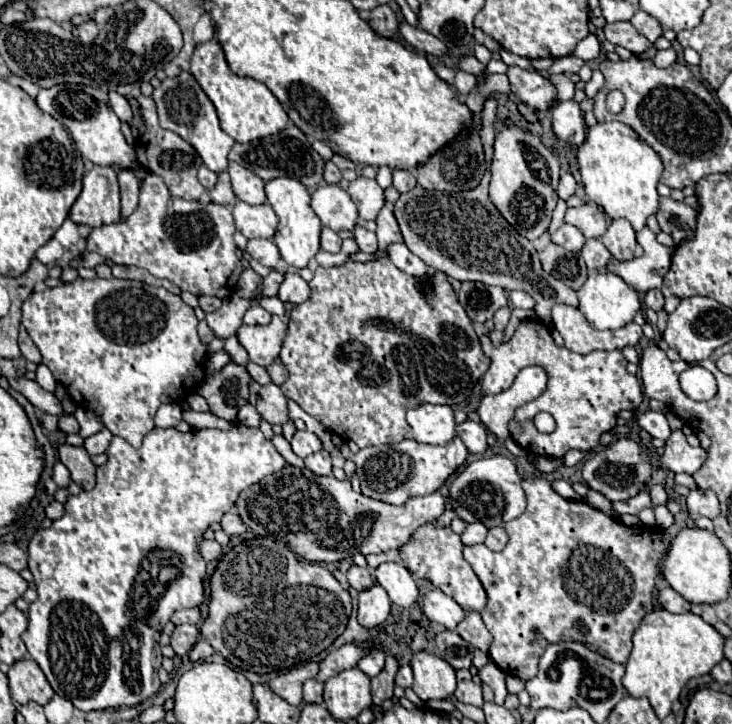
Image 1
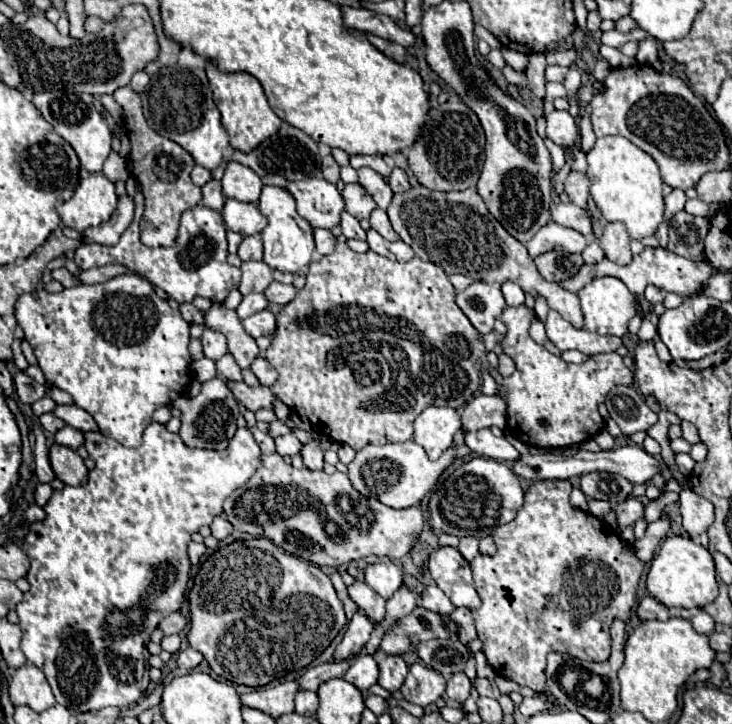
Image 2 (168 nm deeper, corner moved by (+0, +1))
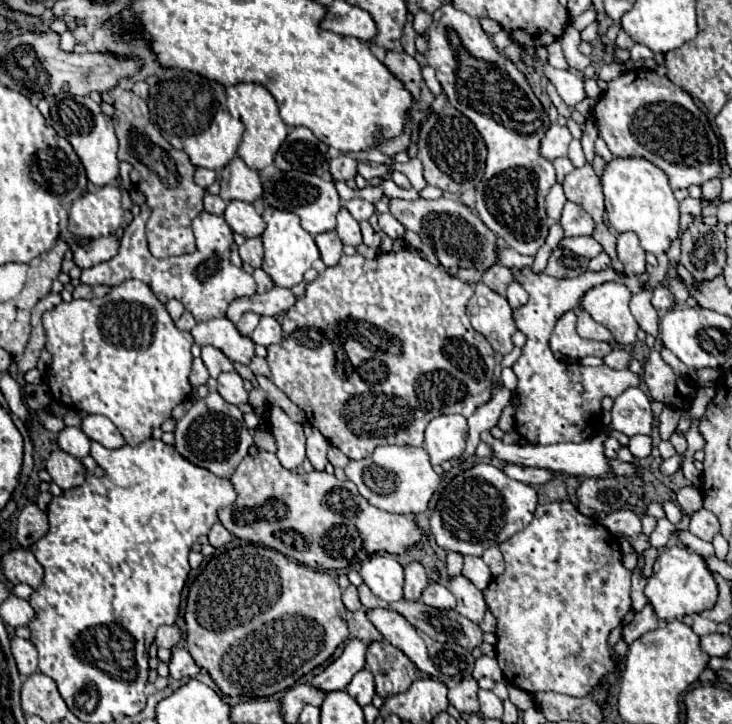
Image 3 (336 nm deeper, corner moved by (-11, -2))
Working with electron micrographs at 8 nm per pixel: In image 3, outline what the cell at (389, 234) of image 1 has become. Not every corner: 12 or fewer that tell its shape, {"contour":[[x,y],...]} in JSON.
{"contour":[[390,212],[378,214],[378,226],[386,236],[404,238],[402,226]]}

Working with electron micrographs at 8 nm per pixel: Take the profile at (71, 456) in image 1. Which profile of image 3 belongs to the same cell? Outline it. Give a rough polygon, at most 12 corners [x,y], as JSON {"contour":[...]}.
{"contour":[[64,450],[46,462],[52,482],[62,490],[86,478],[84,464]]}

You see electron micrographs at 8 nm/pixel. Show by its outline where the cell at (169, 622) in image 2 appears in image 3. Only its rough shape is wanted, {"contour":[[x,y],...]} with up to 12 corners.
{"contour":[[160,626],[154,642],[162,648],[174,648],[182,640],[182,630]]}

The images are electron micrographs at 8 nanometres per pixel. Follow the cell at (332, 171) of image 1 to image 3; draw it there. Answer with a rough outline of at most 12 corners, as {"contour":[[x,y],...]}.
{"contour":[[346,154],[330,160],[334,180],[356,176],[356,160]]}

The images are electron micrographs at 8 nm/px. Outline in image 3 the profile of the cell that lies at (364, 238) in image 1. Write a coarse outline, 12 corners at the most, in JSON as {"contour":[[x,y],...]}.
{"contour":[[346,208],[338,212],[336,232],[344,244],[362,244],[360,224]]}

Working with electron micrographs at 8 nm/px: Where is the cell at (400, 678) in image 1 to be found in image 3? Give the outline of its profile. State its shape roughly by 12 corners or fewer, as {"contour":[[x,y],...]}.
{"contour":[[388,642],[368,646],[366,666],[376,692],[408,690],[418,670]]}

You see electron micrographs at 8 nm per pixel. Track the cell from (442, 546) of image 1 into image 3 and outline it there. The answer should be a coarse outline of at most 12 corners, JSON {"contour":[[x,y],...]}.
{"contour":[[462,574],[446,588],[458,602],[456,612],[480,624],[486,614],[482,592]]}

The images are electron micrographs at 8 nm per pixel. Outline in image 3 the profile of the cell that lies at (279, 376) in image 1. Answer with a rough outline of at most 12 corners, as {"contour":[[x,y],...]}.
{"contour":[[254,356],[250,370],[270,378],[266,358]]}

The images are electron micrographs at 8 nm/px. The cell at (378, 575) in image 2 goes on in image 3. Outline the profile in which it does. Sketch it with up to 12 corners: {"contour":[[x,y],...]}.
{"contour":[[390,554],[362,562],[360,574],[384,602],[402,598],[404,568]]}

